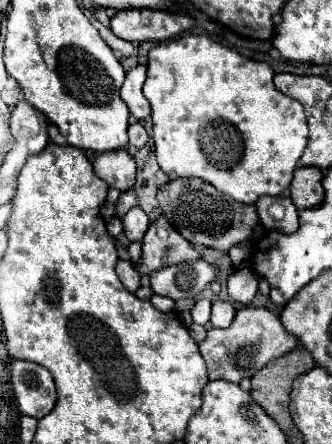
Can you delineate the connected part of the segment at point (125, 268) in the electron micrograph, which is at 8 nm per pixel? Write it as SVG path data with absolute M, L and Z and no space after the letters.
M119 260L117 262L117 268L115 268L119 280L123 282L123 286L129 290L129 292L137 292L137 288L141 286L141 276L139 272L135 270L135 266L131 262L125 262L125 260Z

